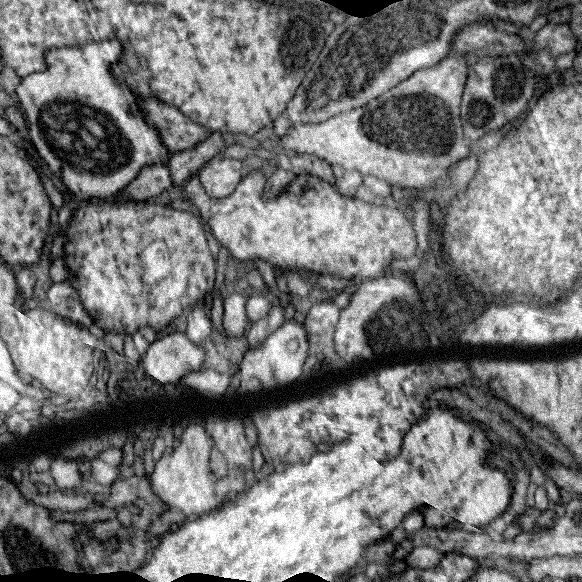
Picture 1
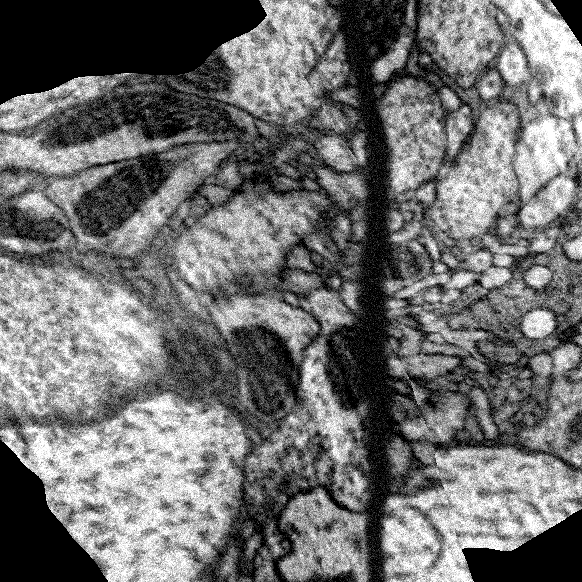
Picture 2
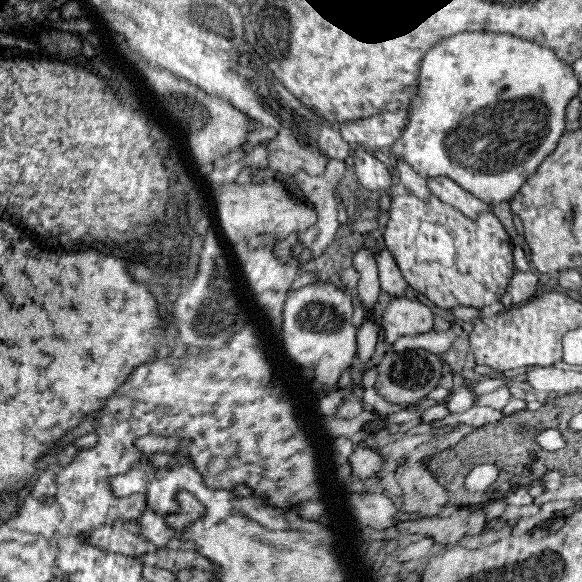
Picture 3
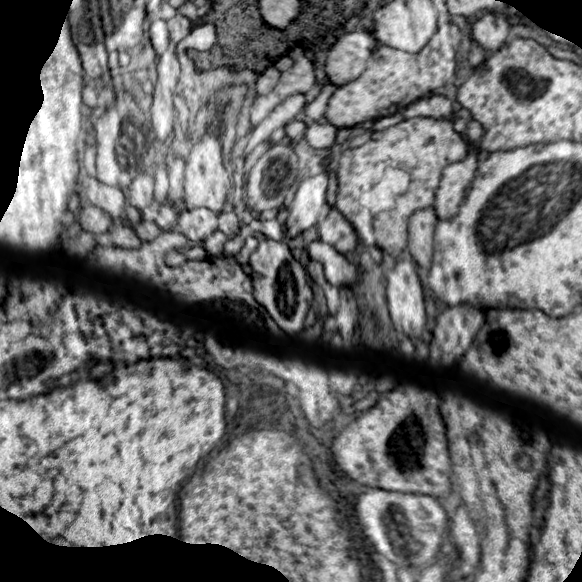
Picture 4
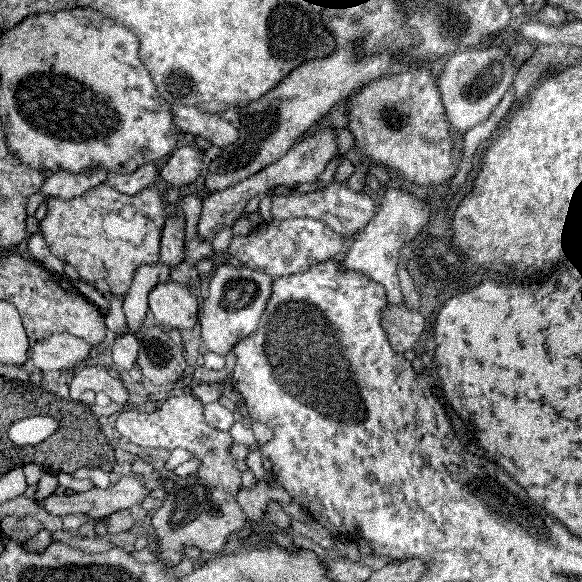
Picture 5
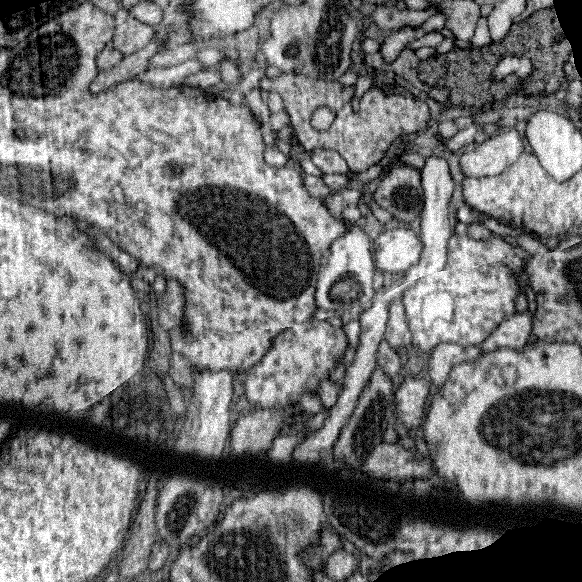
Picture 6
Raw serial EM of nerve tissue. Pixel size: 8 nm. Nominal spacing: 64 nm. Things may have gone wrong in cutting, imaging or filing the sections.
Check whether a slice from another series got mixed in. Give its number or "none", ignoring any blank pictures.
none

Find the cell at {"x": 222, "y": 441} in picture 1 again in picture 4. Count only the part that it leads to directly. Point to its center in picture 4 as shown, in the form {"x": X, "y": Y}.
{"x": 94, "y": 219}

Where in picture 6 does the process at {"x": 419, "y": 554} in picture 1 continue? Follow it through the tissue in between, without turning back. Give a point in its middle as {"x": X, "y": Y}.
{"x": 108, "y": 56}

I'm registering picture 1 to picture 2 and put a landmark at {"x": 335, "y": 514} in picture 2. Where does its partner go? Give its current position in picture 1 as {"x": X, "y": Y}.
{"x": 410, "y": 461}

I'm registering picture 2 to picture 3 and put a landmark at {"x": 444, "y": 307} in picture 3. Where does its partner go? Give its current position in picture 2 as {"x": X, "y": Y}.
{"x": 398, "y": 199}

